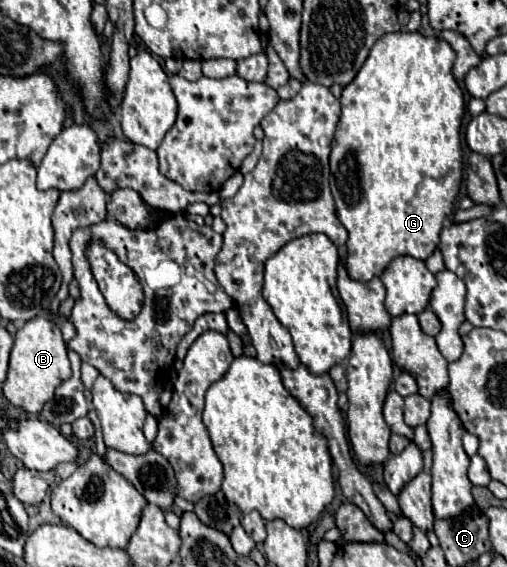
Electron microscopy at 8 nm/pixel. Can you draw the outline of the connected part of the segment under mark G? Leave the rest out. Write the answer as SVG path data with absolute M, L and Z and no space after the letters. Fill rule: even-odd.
M392 32L382 36L356 80L342 90L342 116L336 126L330 154L330 188L336 214L348 230L346 270L356 282L368 282L390 266L394 258L412 256L426 260L440 246L440 232L462 182L460 126L464 94L452 76L456 52L442 40L424 38L420 32Z

